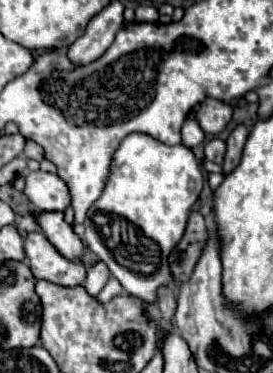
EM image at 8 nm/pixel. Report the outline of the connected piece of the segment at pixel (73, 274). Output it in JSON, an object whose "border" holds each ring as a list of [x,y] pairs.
{"border":[[[30,232],[24,240],[24,250],[26,250],[26,256],[30,260],[30,270],[32,274],[38,278],[38,280],[48,280],[48,282],[54,282],[54,284],[60,284],[60,286],[80,286],[84,284],[86,280],[86,268],[82,264],[82,260],[68,260],[64,258],[50,242],[48,238],[44,236],[44,232]]]}

